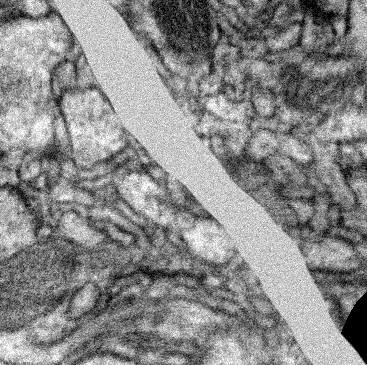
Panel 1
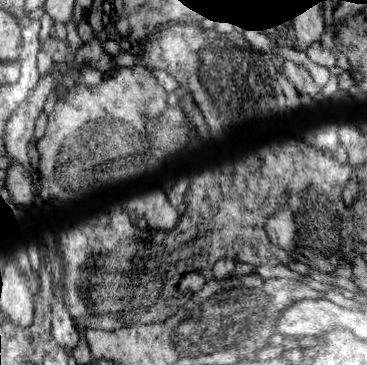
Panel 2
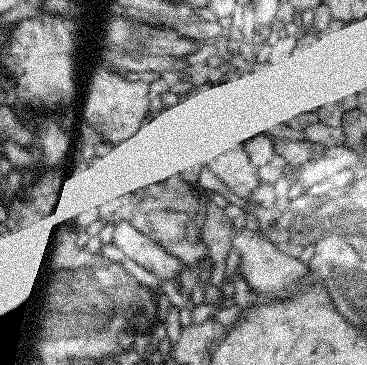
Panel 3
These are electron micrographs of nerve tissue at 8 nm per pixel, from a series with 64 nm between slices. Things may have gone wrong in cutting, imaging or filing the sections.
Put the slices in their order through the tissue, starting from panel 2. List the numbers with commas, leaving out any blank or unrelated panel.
2, 1, 3

